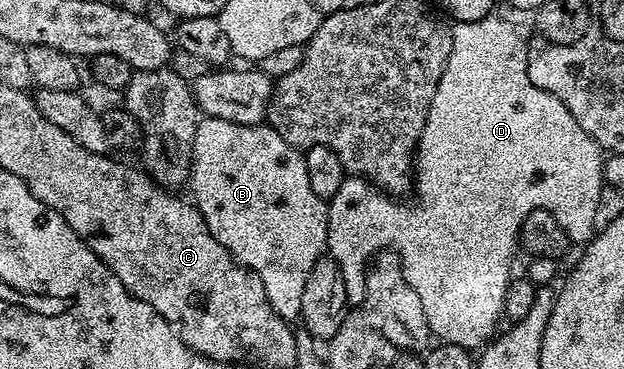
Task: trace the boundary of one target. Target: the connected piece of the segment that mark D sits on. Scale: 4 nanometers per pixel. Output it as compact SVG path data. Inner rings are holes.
M492 16L490 18L482 18L476 22L455 22L451 32L451 55L449 60L445 64L445 72L441 76L441 80L437 84L437 92L433 92L431 97L431 107L429 108L429 116L425 120L425 128L421 132L419 137L419 146L415 149L415 161L413 163L413 190L414 193L419 193L419 199L416 202L403 202L407 200L396 200L394 197L388 196L383 193L377 186L371 185L366 178L356 178L354 176L348 176L341 184L341 188L337 188L337 196L333 196L327 202L328 212L328 232L327 232L327 246L326 253L333 259L341 268L341 276L345 280L345 292L348 296L354 295L357 290L357 283L366 275L369 269L369 263L374 259L375 255L380 252L394 252L399 257L399 263L403 265L403 275L405 280L409 280L409 288L413 288L413 292L417 292L418 298L421 299L421 308L425 308L425 320L429 324L432 335L439 342L448 342L449 344L457 344L461 348L472 352L479 352L484 349L496 337L495 322L499 317L503 315L503 305L505 304L505 288L511 283L512 275L508 274L487 274L487 258L491 262L503 262L506 258L511 258L517 251L519 246L519 229L521 224L525 220L525 216L529 216L529 212L534 210L547 210L557 220L557 224L561 224L561 228L565 228L568 239L575 244L586 244L595 237L597 231L593 224L593 216L597 212L597 204L599 203L599 197L603 191L605 185L603 180L603 164L605 161L604 151L595 143L594 140L585 132L585 128L581 128L581 124L577 124L577 120L573 120L573 116L569 112L569 108L565 108L565 104L561 104L561 100L557 100L557 96L553 96L549 92L545 92L541 88L537 88L533 84L533 80L529 80L529 72L527 71L527 42L525 38L522 38L513 27L507 22L502 22L498 16Z

